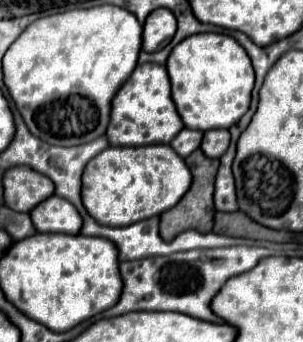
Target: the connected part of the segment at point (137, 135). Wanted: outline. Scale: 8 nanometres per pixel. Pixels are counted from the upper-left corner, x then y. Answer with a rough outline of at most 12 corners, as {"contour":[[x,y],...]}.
{"contour":[[137,65],[117,91],[111,145],[171,143],[183,129],[167,69]]}

